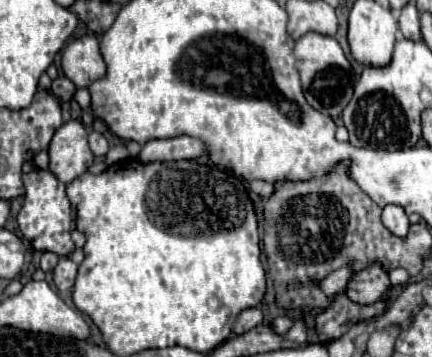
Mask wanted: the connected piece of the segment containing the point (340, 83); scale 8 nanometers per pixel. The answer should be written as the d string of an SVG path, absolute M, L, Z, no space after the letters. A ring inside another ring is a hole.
M308 32L300 40L296 40L294 54L296 54L296 66L300 72L306 102L330 118L340 116L342 110L352 100L352 90L354 90L356 78L354 78L354 70L352 70L348 58L344 56L344 50L338 44L338 40L334 36Z

